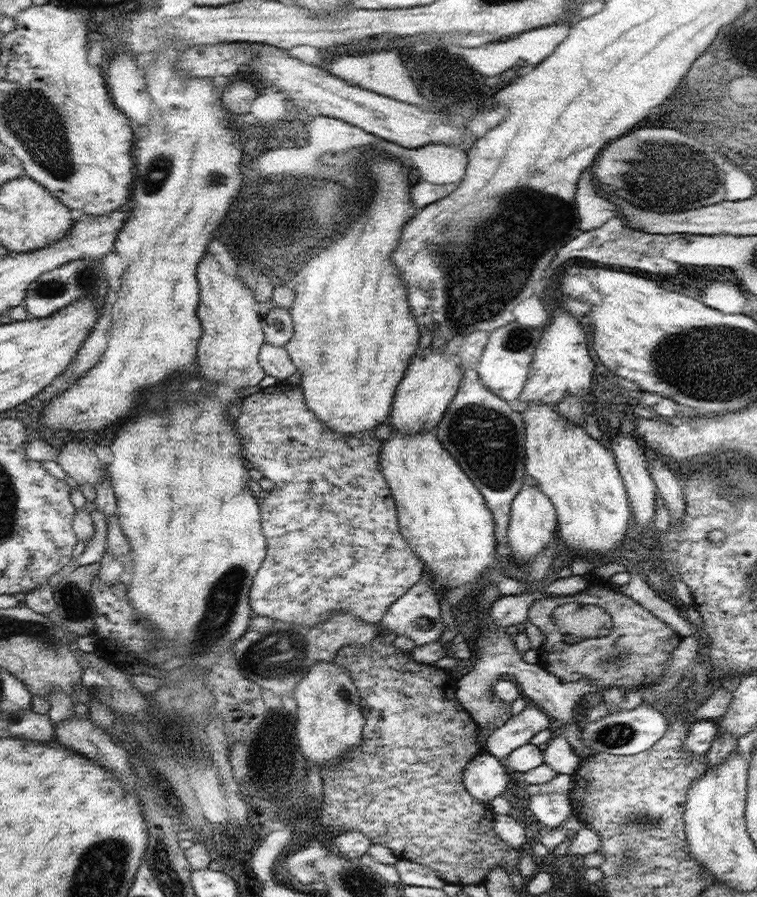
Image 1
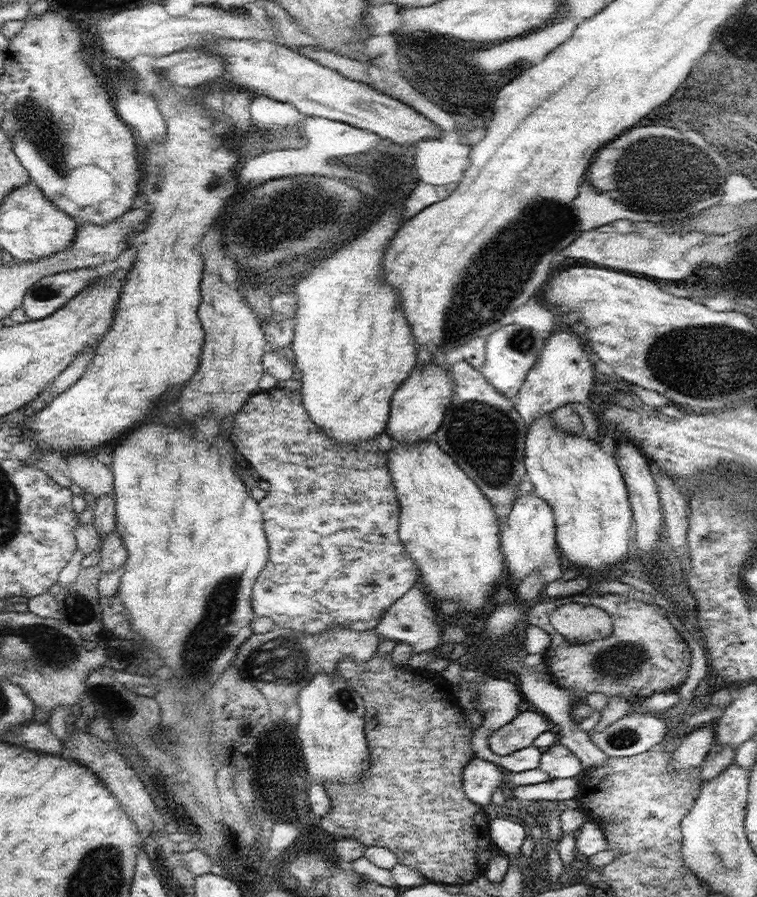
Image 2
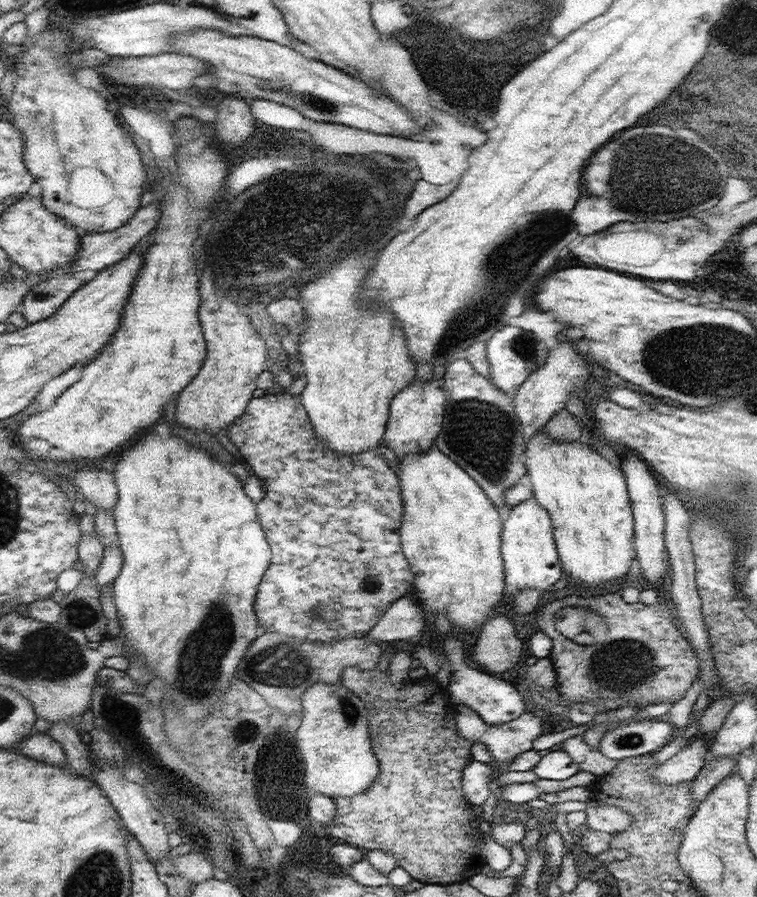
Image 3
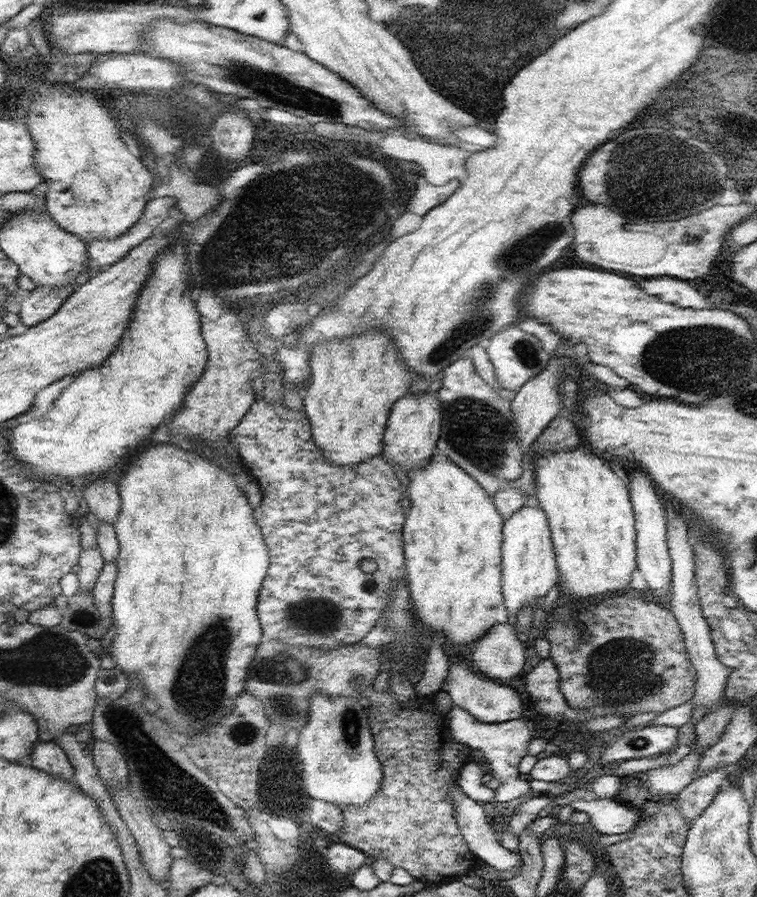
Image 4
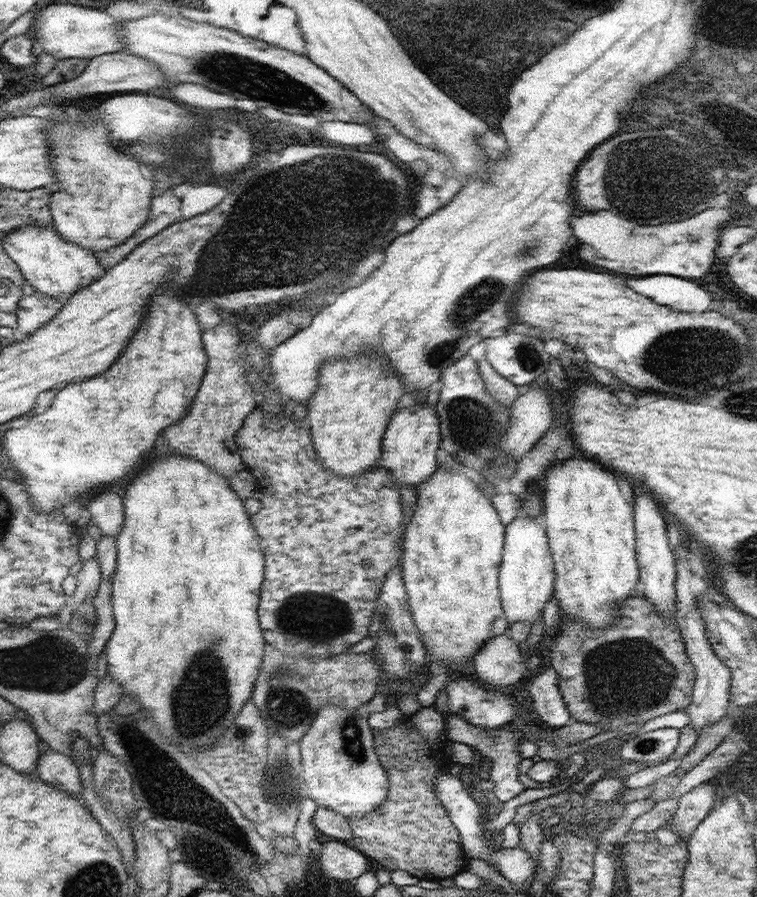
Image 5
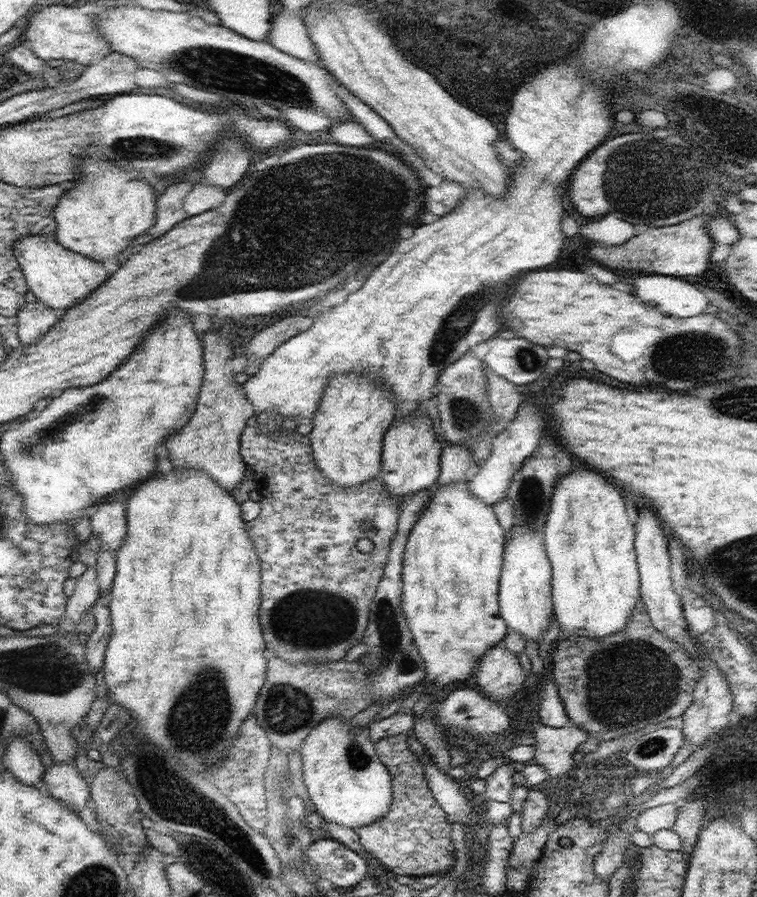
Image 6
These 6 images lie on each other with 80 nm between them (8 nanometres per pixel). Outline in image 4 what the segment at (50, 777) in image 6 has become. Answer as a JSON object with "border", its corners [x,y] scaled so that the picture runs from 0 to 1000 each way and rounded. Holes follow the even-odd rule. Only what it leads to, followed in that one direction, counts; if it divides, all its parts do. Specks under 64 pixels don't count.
{"border":[[[71,825],[49,827],[36,851],[90,872],[95,872],[98,867],[98,855],[82,833]]]}

